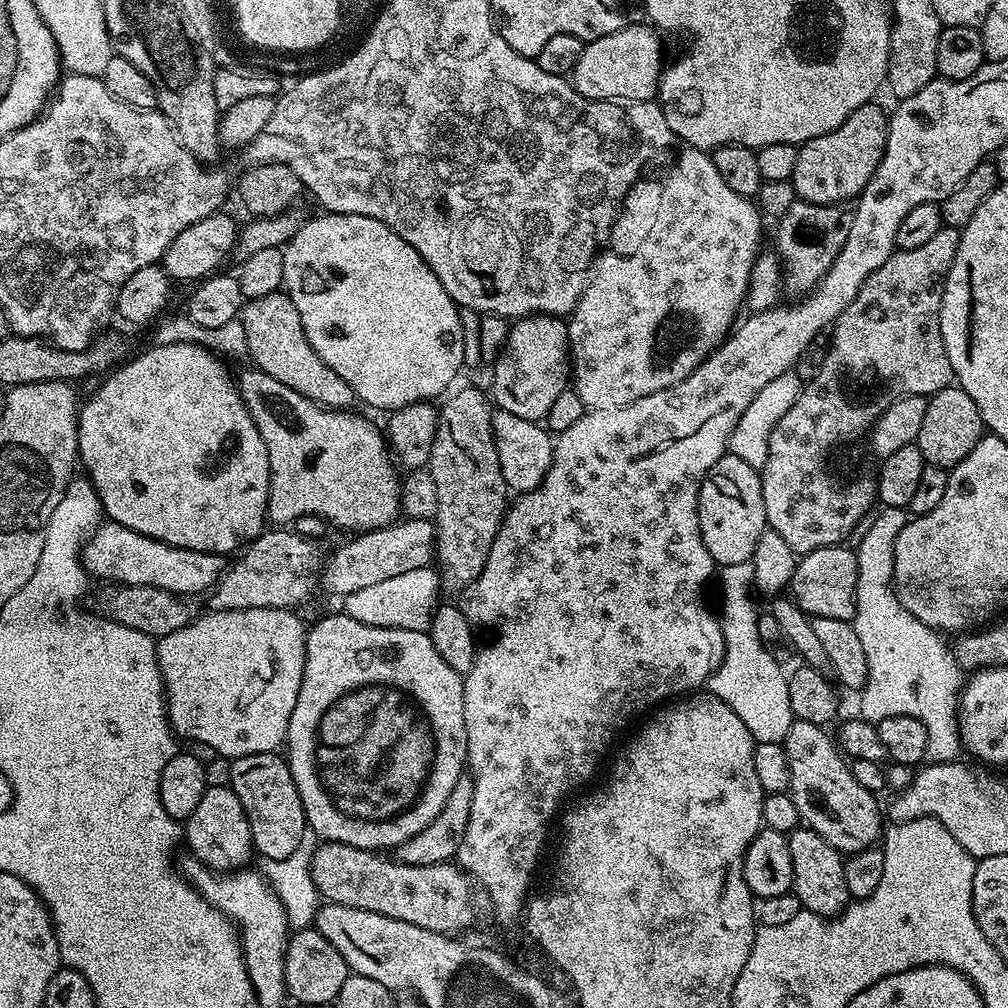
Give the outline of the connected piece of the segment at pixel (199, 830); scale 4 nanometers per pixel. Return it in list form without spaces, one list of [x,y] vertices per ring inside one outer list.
[[[231,787],[205,790],[202,802],[198,802],[194,814],[187,818],[186,844],[187,840],[187,851],[197,860],[201,860],[207,868],[221,874],[243,869],[247,865],[244,863],[254,856],[250,822],[246,818],[242,802],[238,802]]]

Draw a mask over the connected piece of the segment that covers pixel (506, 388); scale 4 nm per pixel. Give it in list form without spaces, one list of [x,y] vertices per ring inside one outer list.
[[[537,314],[519,317],[509,327],[504,347],[496,357],[496,363],[491,365],[490,372],[490,396],[497,409],[518,414],[518,418],[543,421],[558,394],[562,394],[570,384],[567,323],[559,316]]]

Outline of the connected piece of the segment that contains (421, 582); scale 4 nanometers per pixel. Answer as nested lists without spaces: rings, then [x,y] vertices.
[[[426,567],[406,570],[406,574],[397,574],[395,578],[386,578],[386,582],[378,582],[366,590],[358,590],[353,596],[343,597],[342,604],[348,607],[345,609],[350,618],[358,618],[358,622],[366,622],[366,626],[427,632],[432,613],[438,604],[436,592],[440,591],[437,573],[431,567]]]

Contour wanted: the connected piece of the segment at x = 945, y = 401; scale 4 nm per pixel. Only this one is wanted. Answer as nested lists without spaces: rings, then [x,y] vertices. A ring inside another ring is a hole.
[[[949,386],[931,393],[927,397],[926,418],[922,418],[922,427],[915,438],[916,449],[922,454],[925,464],[933,464],[939,468],[952,469],[962,462],[970,450],[985,435],[984,419],[978,414],[978,406],[974,406],[974,398],[966,394],[959,386]]]

